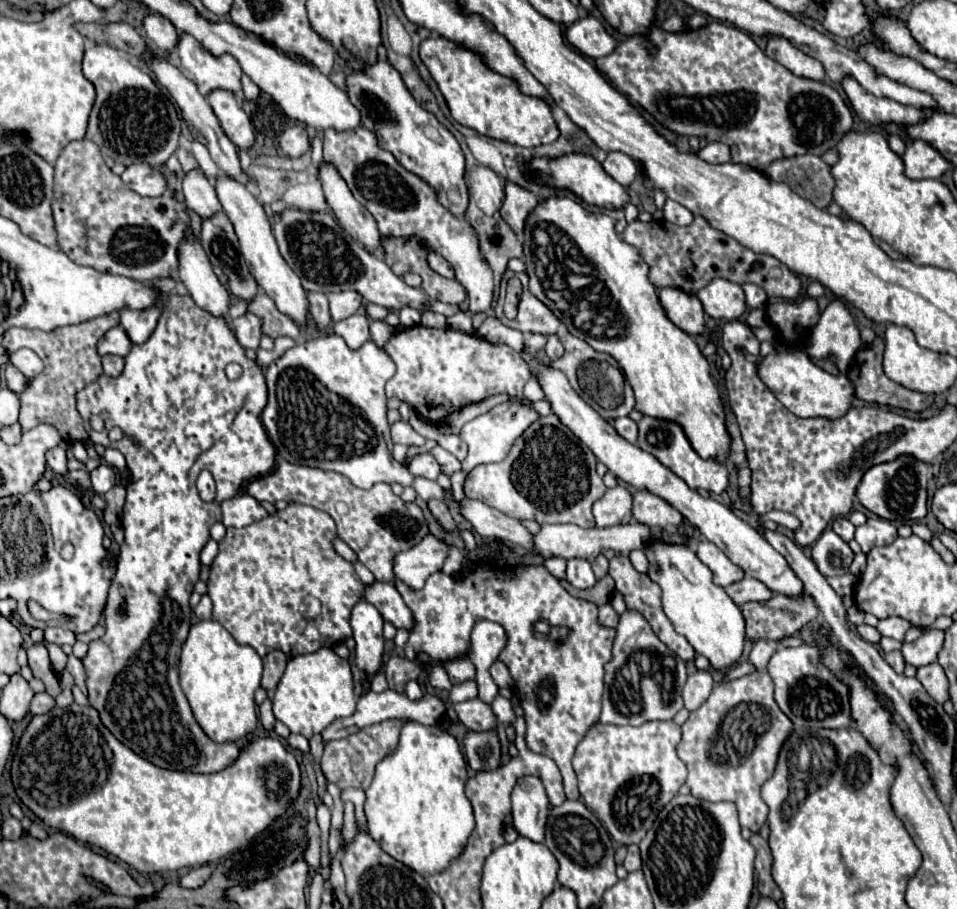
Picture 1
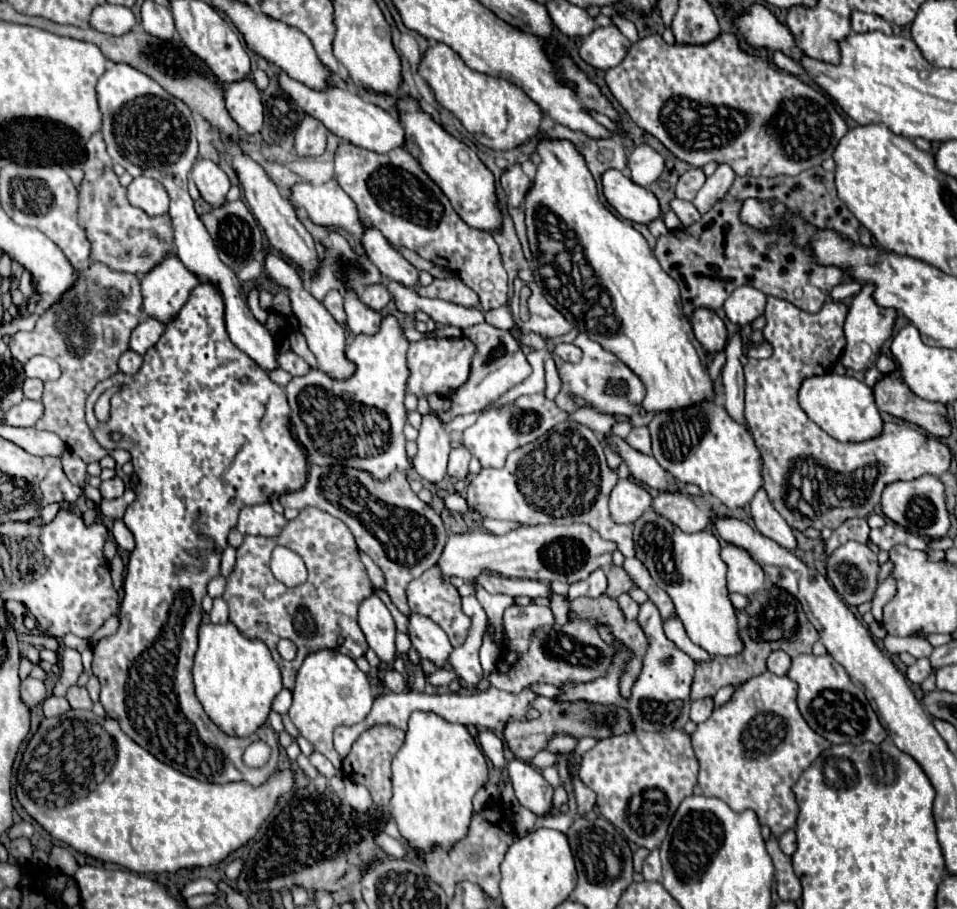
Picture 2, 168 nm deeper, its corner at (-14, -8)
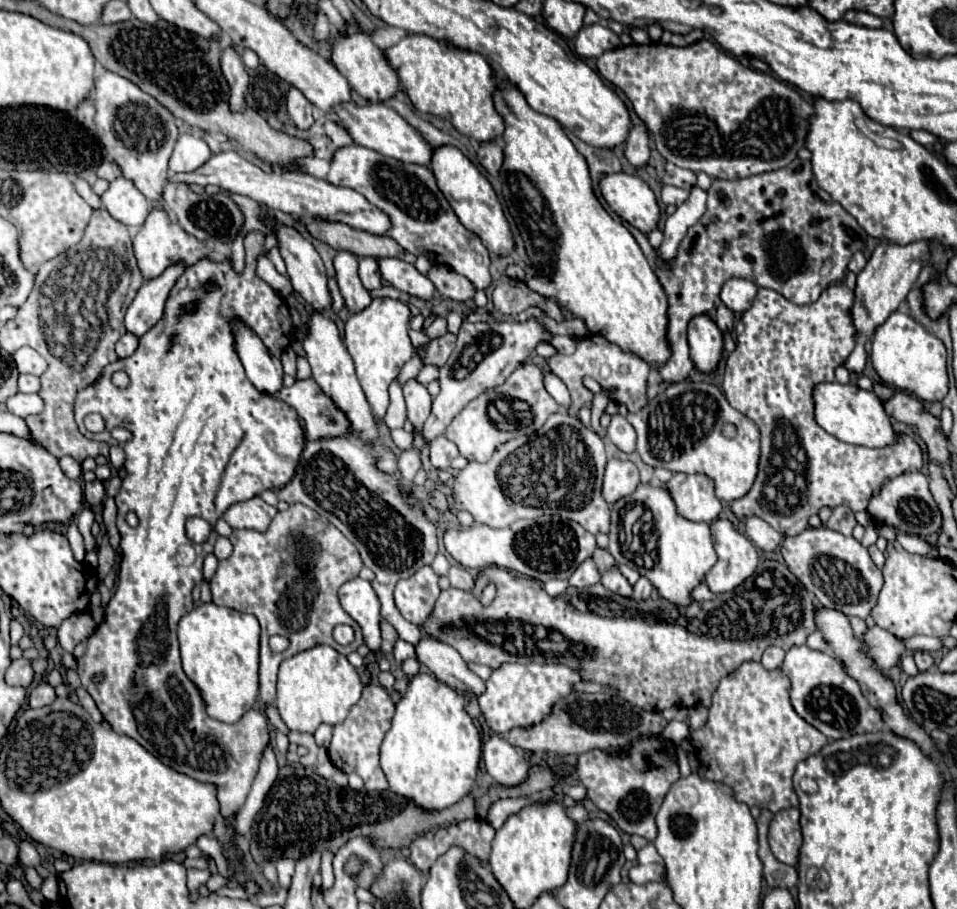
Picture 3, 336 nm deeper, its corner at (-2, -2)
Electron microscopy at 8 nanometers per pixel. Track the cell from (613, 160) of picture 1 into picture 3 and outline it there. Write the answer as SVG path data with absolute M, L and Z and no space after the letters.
M644 123L632 127L624 149L626 149L628 161L630 161L634 167L646 165L646 161L648 161L648 157L650 157L650 133L648 133L648 127L646 127Z

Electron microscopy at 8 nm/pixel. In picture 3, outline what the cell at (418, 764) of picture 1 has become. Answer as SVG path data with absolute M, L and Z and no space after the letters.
M418 673L396 703L392 727L380 745L380 765L390 789L414 797L426 809L444 809L460 801L476 781L482 739L466 713L466 697L430 673Z

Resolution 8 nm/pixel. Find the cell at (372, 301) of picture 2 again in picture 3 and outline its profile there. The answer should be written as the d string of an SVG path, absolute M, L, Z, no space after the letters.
M362 257L360 259L360 279L366 289L378 289L382 285L376 257Z

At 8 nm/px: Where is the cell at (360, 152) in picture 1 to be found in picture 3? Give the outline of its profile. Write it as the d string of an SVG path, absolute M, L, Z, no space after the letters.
M352 145L336 151L330 165L328 181L332 185L348 187L362 193L374 207L390 213L392 229L386 235L392 237L408 253L416 257L426 255L432 263L452 267L456 273L468 277L476 289L486 289L492 283L488 271L488 249L458 221L450 203L438 189L436 177L430 169L420 165L406 165L368 147Z

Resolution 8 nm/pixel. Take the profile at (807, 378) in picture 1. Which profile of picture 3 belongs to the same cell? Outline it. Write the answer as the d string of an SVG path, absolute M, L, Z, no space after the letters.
M820 383L814 389L814 403L816 403L818 425L844 443L880 449L880 447L888 447L896 441L896 431L890 423L890 417L886 415L882 401L872 391L864 391L854 385Z

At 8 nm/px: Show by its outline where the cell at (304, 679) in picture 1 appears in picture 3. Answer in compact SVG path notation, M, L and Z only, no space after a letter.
M316 645L280 663L276 709L290 731L314 733L320 723L338 725L362 695L362 681L346 655L328 645Z

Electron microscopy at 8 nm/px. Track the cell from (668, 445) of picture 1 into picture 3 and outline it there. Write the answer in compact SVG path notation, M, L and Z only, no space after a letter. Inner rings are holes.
M680 381L656 395L636 413L626 415L628 423L634 427L638 435L638 453L644 463L652 467L664 467L672 473L704 473L716 483L716 495L722 501L734 501L744 497L758 475L758 461L760 461L760 431L754 421L744 417L736 411L724 397L724 393L710 385L710 383L694 383L694 381ZM734 425L736 437L726 437L724 427Z

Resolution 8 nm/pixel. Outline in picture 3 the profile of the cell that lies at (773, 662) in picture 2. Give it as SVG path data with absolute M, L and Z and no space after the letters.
M768 647L766 651L764 651L764 655L762 655L762 665L768 669L768 671L772 671L772 669L778 669L780 665L782 665L782 661L784 661L784 649L780 649L780 647Z

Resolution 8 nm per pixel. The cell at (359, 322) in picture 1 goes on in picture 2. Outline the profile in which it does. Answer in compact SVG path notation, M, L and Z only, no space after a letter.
M348 291L346 293L346 301L344 301L344 309L348 315L348 329L354 335L376 335L380 331L380 323L382 323L382 315L378 311L370 311L356 293Z

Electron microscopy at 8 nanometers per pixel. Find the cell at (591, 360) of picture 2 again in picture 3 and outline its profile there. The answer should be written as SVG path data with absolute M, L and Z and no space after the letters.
M590 335L586 339L578 339L578 349L572 355L556 353L554 357L548 359L548 367L554 375L558 375L564 381L564 385L570 391L570 397L572 397L572 407L568 411L570 415L576 415L582 405L592 403L592 393L582 385L584 375L596 379L606 391L610 391L610 399L624 405L628 411L638 411L648 403L646 379L650 373L650 365L642 357L638 357L636 353L620 349L618 345L610 343L602 335Z

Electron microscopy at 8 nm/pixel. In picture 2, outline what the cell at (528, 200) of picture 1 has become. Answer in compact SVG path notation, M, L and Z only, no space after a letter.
M514 165L512 169L506 169L500 183L502 183L502 189L504 189L506 197L508 197L508 207L520 209L524 199L526 199L526 193L532 187L532 181L524 175L520 165Z

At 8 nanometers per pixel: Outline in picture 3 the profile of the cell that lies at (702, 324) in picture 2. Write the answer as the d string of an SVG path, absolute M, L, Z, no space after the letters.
M698 315L688 325L690 359L702 373L714 373L722 357L722 333L708 315Z

